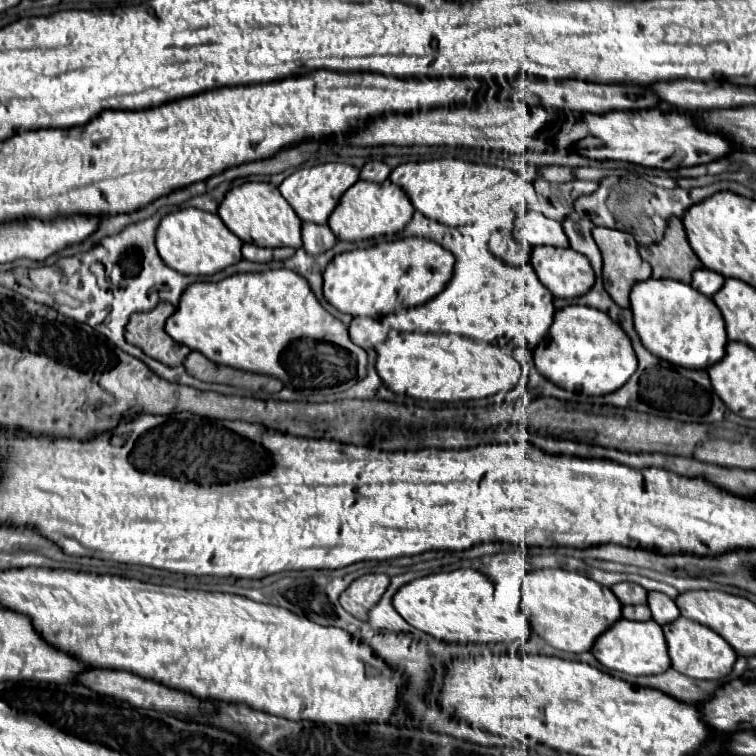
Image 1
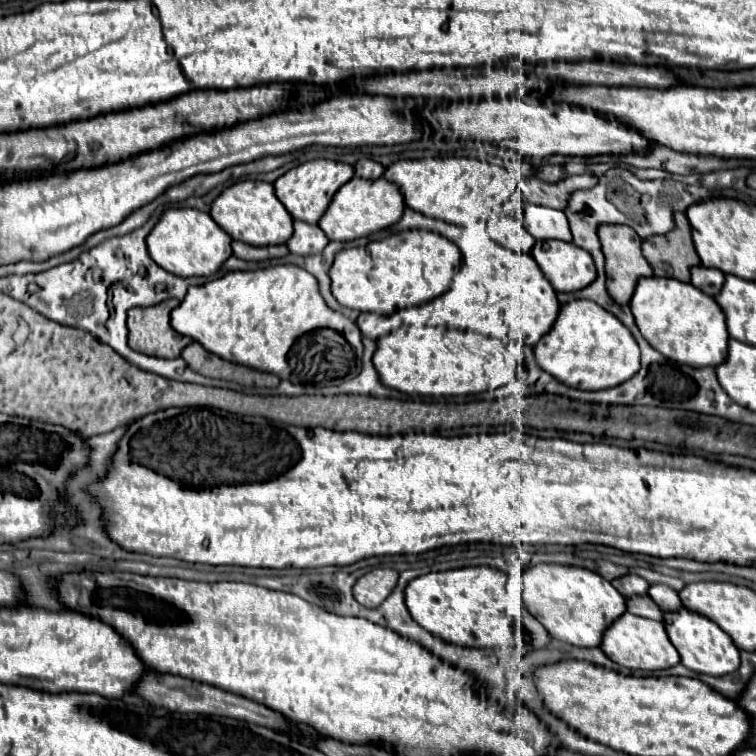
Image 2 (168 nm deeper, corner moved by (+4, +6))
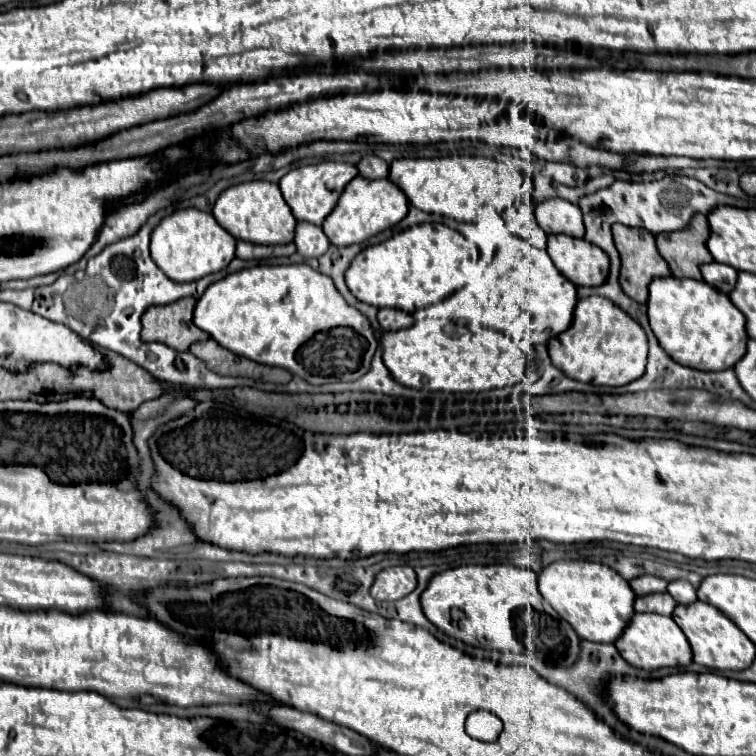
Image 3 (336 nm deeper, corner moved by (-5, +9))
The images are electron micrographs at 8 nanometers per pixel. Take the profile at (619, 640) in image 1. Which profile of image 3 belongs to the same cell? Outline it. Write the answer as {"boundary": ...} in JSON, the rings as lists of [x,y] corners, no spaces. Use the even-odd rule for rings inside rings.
{"boundary":[[[636,613],[632,617],[632,623],[624,629],[624,635],[614,643],[620,655],[640,669],[658,669],[658,667],[676,667],[676,665],[688,665],[692,661],[692,649],[680,627],[664,615],[656,613]]]}

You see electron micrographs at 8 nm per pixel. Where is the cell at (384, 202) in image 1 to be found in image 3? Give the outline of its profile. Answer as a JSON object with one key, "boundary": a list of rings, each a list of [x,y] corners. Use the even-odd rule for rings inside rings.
{"boundary":[[[354,177],[348,185],[346,191],[340,195],[338,205],[334,211],[326,217],[322,229],[330,243],[334,245],[352,245],[352,243],[362,243],[368,237],[400,223],[408,213],[408,199],[404,199],[404,191],[400,187],[392,185],[390,179],[364,179],[364,177]]]}

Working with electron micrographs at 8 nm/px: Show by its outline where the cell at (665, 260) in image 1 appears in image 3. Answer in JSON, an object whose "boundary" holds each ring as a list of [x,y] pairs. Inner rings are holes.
{"boundary":[[[694,217],[692,225],[674,233],[656,235],[656,245],[674,277],[702,279],[700,265],[710,263],[712,255],[706,249],[708,241],[708,221],[706,217]]]}

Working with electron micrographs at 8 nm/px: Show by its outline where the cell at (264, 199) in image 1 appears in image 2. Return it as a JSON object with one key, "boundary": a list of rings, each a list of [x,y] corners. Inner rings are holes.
{"boundary":[[[245,180],[225,188],[211,204],[211,218],[233,238],[251,246],[271,246],[285,244],[293,234],[293,218],[275,198],[273,186],[269,182]]]}

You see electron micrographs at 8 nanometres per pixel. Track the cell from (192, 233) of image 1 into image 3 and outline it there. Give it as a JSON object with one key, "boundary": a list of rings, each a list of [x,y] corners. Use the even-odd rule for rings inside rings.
{"boundary":[[[188,207],[164,217],[152,231],[150,253],[154,263],[176,283],[196,281],[204,275],[224,269],[236,251],[236,239],[218,225],[212,213]]]}

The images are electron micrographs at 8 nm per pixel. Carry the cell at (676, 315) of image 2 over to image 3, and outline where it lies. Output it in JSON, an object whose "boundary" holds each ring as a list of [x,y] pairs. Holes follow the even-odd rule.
{"boundary":[[[662,277],[650,283],[648,297],[650,327],[664,351],[686,367],[700,371],[722,371],[734,367],[746,353],[744,315],[734,307],[728,295],[716,291],[704,281]]]}

